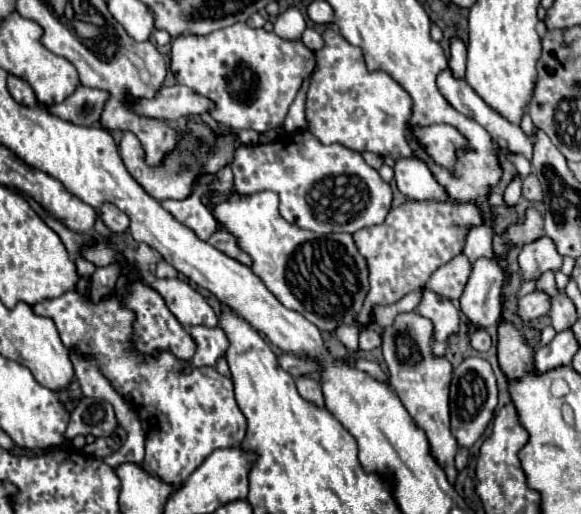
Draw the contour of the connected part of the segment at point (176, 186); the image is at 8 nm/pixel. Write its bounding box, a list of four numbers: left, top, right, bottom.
[118,120,238,200]

